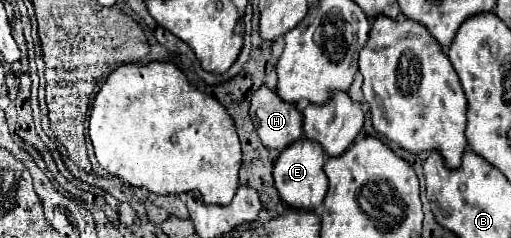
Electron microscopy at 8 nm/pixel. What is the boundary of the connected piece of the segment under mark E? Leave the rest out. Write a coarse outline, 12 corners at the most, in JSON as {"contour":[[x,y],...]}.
{"contour":[[288,145],[274,185],[288,207],[316,209],[328,189],[324,149]]}

